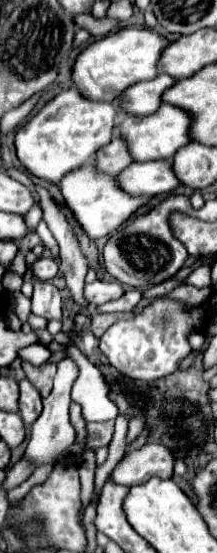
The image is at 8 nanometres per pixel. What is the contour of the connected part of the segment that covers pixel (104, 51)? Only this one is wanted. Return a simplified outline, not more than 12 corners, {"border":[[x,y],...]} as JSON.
{"border":[[122,27],[80,51],[74,87],[112,103],[154,79],[168,41]]}

